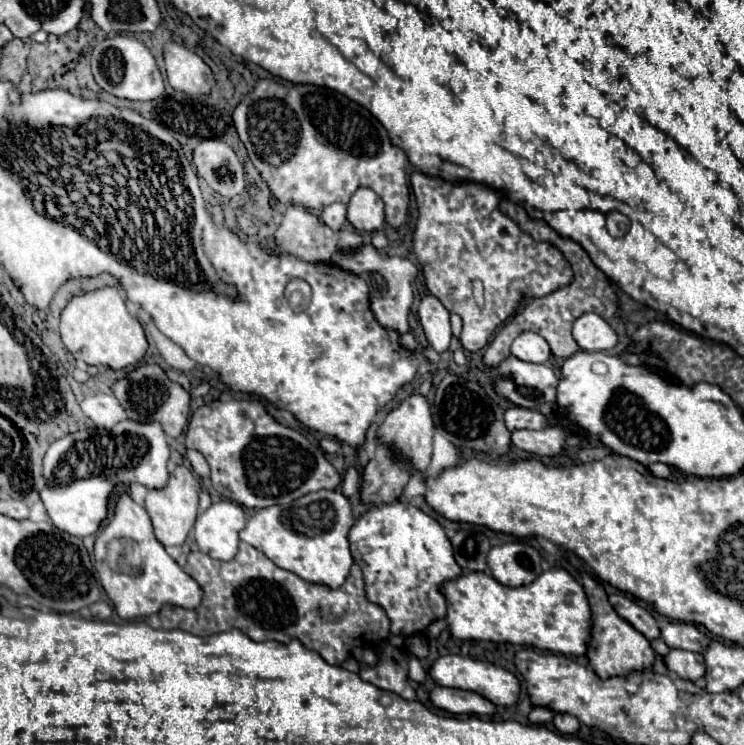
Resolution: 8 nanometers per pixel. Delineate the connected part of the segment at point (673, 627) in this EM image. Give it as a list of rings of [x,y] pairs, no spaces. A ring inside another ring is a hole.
[[[668,622],[660,634],[670,648],[682,648],[690,652],[704,652],[710,642],[694,624],[684,622]]]

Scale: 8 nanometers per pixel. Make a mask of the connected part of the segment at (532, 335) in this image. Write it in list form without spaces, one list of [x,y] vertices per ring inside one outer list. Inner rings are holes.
[[[522,332],[512,342],[510,350],[516,358],[520,358],[524,362],[536,362],[536,364],[542,364],[552,356],[548,342],[536,332]]]

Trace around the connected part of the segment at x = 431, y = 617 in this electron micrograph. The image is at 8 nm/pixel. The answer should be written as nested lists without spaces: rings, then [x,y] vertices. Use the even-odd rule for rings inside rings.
[[[396,500],[394,504],[372,506],[352,526],[352,530],[348,532],[348,542],[354,562],[364,572],[368,600],[380,604],[386,610],[392,622],[392,636],[412,636],[424,630],[430,622],[446,616],[446,598],[440,592],[440,584],[458,578],[462,574],[462,568],[454,560],[452,544],[446,538],[444,528],[434,518],[410,506],[408,502],[400,502],[400,500]]]

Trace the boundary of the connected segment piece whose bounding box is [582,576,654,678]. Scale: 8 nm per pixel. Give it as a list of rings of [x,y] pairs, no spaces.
[[[582,576],[582,586],[586,590],[586,598],[588,598],[590,612],[592,612],[592,630],[590,630],[586,656],[594,672],[600,678],[610,678],[610,676],[626,676],[632,670],[650,668],[654,662],[654,650],[650,648],[650,642],[634,626],[630,626],[626,620],[622,620],[614,612],[602,584],[592,576]]]

